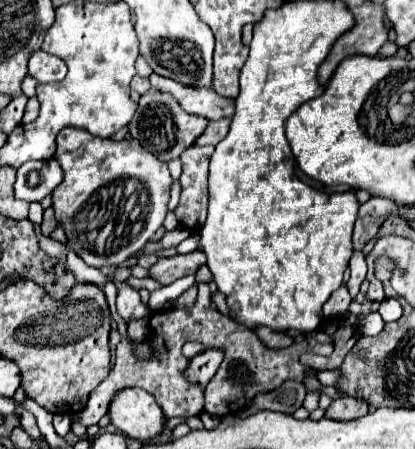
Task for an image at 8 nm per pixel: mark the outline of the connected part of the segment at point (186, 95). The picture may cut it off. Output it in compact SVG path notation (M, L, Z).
M151 74L149 80L153 88L173 94L181 108L187 110L189 114L203 116L207 120L231 118L235 114L235 100L221 98L213 88L189 88L157 74Z

